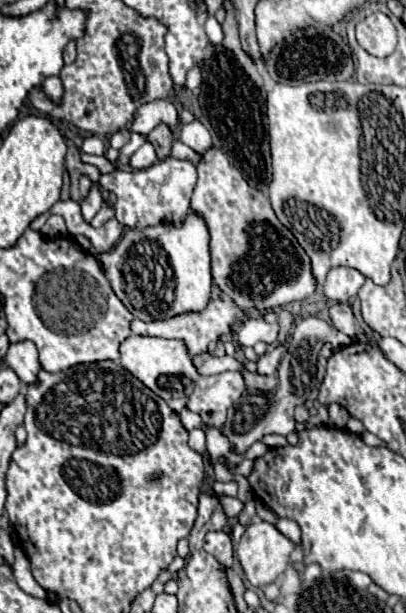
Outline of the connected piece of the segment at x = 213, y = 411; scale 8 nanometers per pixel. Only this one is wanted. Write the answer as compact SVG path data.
M235 371L199 377L195 391L189 395L187 409L201 417L203 427L215 427L223 431L227 421L227 409L235 401L239 401L245 391L247 389L243 375Z

